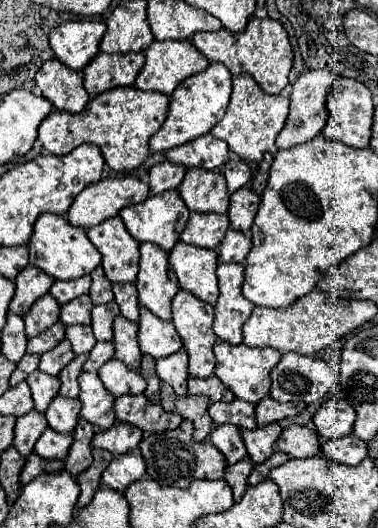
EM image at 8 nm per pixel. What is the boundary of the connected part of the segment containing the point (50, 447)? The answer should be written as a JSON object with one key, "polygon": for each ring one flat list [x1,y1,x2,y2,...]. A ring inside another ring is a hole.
{"polygon":[[46,428,44,434,38,438,34,452,42,458,56,458,56,460,66,460,70,444,72,444,72,434,64,432,54,432,52,428]]}

